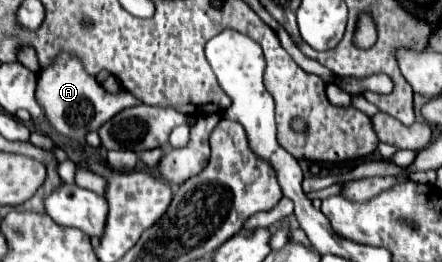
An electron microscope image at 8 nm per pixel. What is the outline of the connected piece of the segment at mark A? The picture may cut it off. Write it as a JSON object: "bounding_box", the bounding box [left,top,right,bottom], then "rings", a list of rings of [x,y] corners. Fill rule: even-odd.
{"bounding_box":[36,52,140,140],"rings":[[[68,52],[58,54],[56,60],[46,70],[40,72],[36,86],[36,100],[46,112],[50,126],[54,126],[60,134],[72,140],[80,140],[88,132],[98,130],[120,110],[140,104],[140,100],[132,98],[132,94],[126,94],[126,90],[122,90],[120,94],[108,94],[90,74],[86,74],[82,60]]]}

